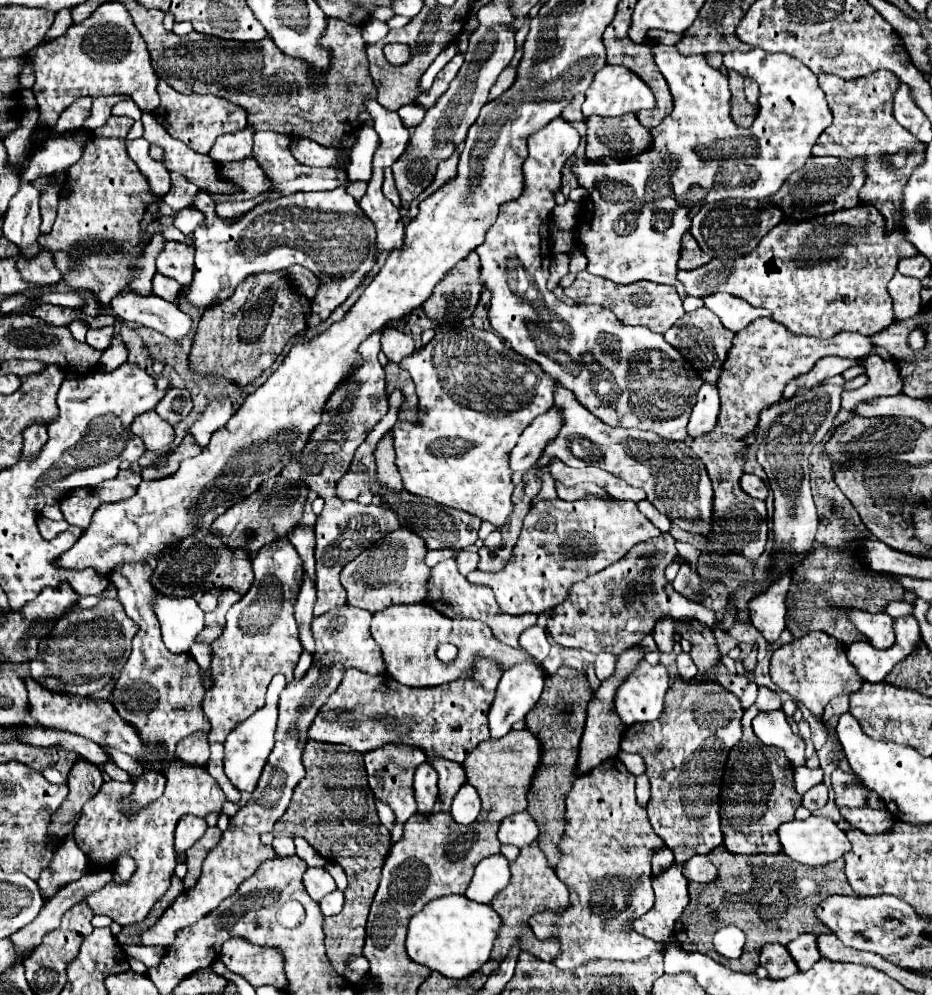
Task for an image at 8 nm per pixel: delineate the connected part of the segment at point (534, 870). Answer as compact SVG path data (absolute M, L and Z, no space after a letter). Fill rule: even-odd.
M535 843L523 847L519 857L515 861L511 861L509 867L511 867L511 881L509 881L509 885L503 891L499 891L495 895L495 899L491 901L491 907L503 919L503 929L501 929L497 941L495 941L495 947L493 947L493 953L491 953L491 961L483 969L477 971L481 975L489 975L495 969L495 965L499 965L499 961L503 961L503 957L507 957L511 945L515 945L517 941L519 941L521 949L531 951L535 957L539 957L543 961L551 961L559 953L559 939L557 937L547 937L547 941L543 941L543 939L535 937L535 933L531 931L529 919L535 913L543 913L543 911L563 913L563 909L571 907L569 905L569 889L567 889L567 885L563 885L555 877L555 871L547 865L545 855L539 851L539 847Z

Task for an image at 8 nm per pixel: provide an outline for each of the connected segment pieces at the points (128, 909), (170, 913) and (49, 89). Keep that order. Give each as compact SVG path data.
M173 757L163 761L163 773L167 777L165 793L151 801L151 805L137 809L133 815L125 815L119 809L119 803L131 801L133 783L103 783L99 793L83 807L75 827L75 841L89 859L89 871L107 867L113 869L121 855L129 855L137 865L127 885L115 885L115 881L109 881L103 889L99 889L99 893L89 893L85 901L95 915L107 915L119 925L143 921L145 915L153 909L155 901L169 889L169 881L177 865L177 855L173 849L173 831L177 821L183 815L205 817L207 813L219 813L227 801L223 797L223 789L215 785L215 779L207 773L207 769L179 765L179 761Z
M341 605L339 609L331 609L323 613L323 617L313 617L311 627L313 627L313 637L317 645L317 651L313 655L313 665L303 675L303 679L287 683L287 687L279 695L279 721L275 731L275 747L267 759L267 765L263 767L259 785L251 793L251 799L235 813L235 817L229 819L229 829L223 833L221 841L205 857L203 871L197 885L189 891L183 891L175 899L175 903L169 905L169 909L165 909L159 921L151 929L141 933L143 945L161 945L161 947L171 945L179 929L199 921L203 915L211 913L211 909L217 909L217 905L229 895L233 895L237 887L247 877L251 877L263 861L277 857L273 845L261 843L261 835L273 831L275 821L285 813L291 801L295 785L305 777L301 755L307 743L307 729L311 727L311 721L315 719L317 709L339 687L343 673L349 667L355 667L371 675L385 673L381 649L369 631L371 617L373 615L369 611L351 607L351 605Z
M119 1L99 5L89 19L71 25L67 33L55 41L45 41L23 55L35 71L35 85L31 87L39 105L39 127L53 129L61 111L77 97L101 95L129 95L145 113L153 113L159 105L157 75L153 71L147 45L135 29L127 7Z

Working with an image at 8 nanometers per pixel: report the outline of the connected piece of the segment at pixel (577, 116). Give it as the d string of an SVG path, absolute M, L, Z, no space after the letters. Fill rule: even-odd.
M577 95L565 109L561 115L565 121L573 123L573 121L585 121L585 115L581 113L581 95Z

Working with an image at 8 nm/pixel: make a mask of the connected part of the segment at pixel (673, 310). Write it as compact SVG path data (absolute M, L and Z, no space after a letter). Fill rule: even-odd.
M587 271L577 273L575 281L565 287L565 295L573 299L575 303L585 303L585 305L601 305L605 309L611 309L615 317L619 317L621 323L625 325L645 325L655 333L665 333L669 327L675 325L677 319L685 315L681 297L677 295L675 289L667 285L657 285L649 281L639 281L631 285L615 285L613 281L607 281L603 277L593 277Z

